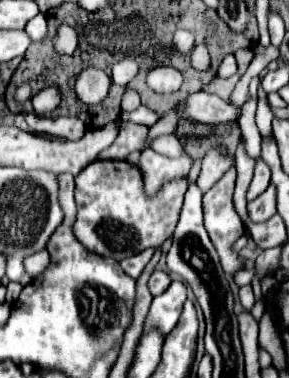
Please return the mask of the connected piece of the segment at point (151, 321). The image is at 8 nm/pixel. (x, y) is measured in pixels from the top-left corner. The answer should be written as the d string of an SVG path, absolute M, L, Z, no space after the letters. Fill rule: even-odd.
M172 280L168 290L152 300L150 312L144 320L142 336L150 334L150 332L168 336L172 332L172 328L178 324L184 302L186 302L186 284L182 280Z

